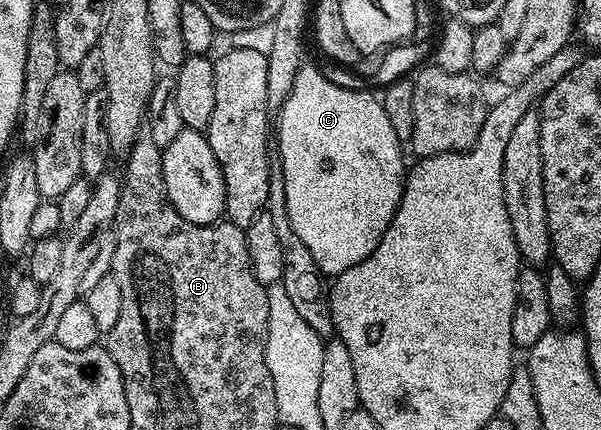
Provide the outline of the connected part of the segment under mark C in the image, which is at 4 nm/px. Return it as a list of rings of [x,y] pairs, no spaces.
[[[304,66],[294,78],[293,89],[290,90],[289,97],[286,98],[285,104],[280,110],[276,125],[274,137],[280,146],[282,173],[285,175],[286,212],[289,214],[290,225],[293,227],[294,234],[298,234],[298,237],[302,238],[303,245],[310,250],[314,256],[314,262],[321,271],[334,278],[339,272],[350,270],[350,266],[358,266],[358,262],[362,262],[376,249],[382,234],[386,234],[386,230],[398,210],[406,179],[404,152],[400,149],[403,148],[402,141],[395,136],[394,127],[387,118],[386,110],[376,96],[374,98],[370,93],[359,92],[356,88],[343,88],[342,85],[327,80],[318,69],[309,68],[309,66]]]

